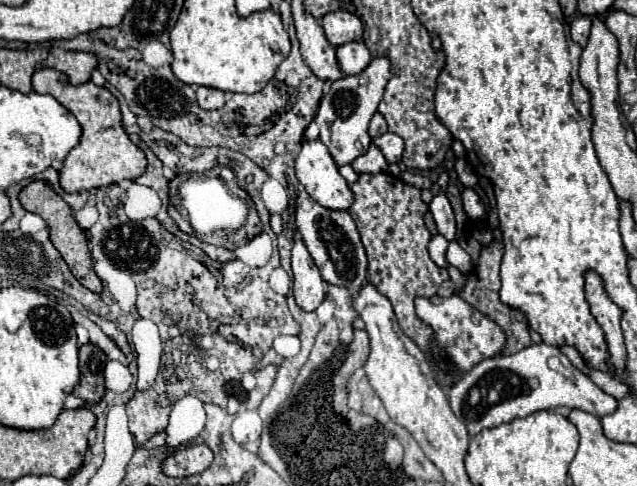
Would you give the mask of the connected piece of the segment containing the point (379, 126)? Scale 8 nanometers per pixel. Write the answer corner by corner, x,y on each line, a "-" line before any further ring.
377,112
377,114
371,118
371,124
369,124
369,136
375,138
375,136
385,134
385,132
387,132
387,122
385,122
385,118

